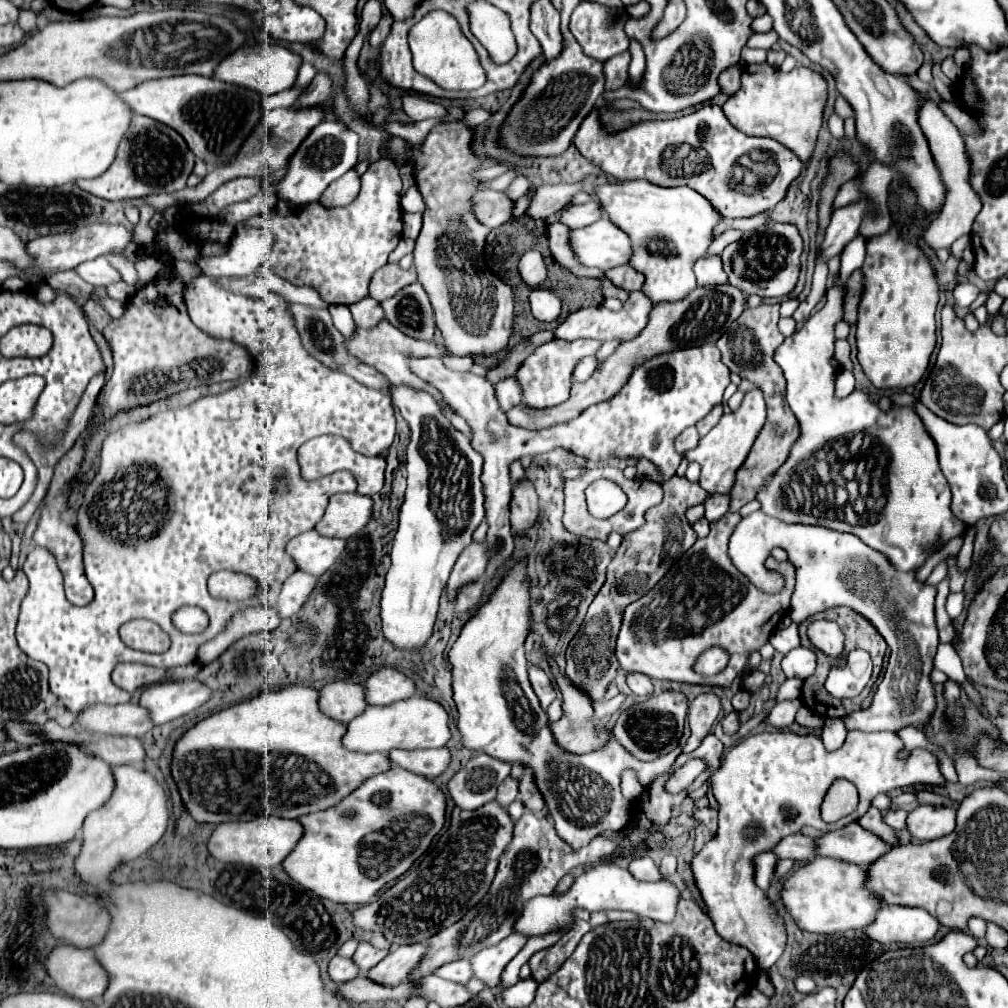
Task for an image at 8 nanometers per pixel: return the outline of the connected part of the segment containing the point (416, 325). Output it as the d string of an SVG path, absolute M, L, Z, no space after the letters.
M419 282L405 286L395 296L383 300L381 306L387 314L387 320L407 336L419 340L433 340L435 336L433 306L429 302L425 288Z

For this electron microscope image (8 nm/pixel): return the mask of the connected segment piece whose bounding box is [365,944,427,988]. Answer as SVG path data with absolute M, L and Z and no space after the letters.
M425 944L399 946L397 950L389 952L377 966L367 970L365 976L381 986L395 988L409 976L409 972L415 968L415 964L419 964L425 950L427 950Z

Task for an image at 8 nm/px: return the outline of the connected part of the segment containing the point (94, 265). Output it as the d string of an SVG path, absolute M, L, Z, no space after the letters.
M99 256L97 260L91 262L83 262L81 266L77 266L77 274L95 286L105 286L111 282L119 282L119 274L109 266L109 262L105 260L105 256Z

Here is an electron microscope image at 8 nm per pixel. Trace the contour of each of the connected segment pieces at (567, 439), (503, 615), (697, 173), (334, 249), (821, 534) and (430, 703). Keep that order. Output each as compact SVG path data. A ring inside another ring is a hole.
M703 344L703 346L693 346L693 348L681 348L681 350L673 350L673 352L665 352L665 354L657 354L649 360L645 360L641 366L637 366L633 370L633 374L629 376L629 380L625 382L625 386L611 396L609 400L603 400L599 404L589 406L585 412L581 412L575 420L565 422L565 424L555 424L551 428L545 428L538 431L525 430L511 426L507 422L505 412L499 406L497 394L495 394L495 384L491 384L487 378L483 376L475 376L475 374L463 374L463 372L453 372L449 370L441 360L435 358L423 358L423 360L411 360L411 370L421 376L423 380L427 380L429 384L433 384L445 398L445 402L459 414L463 416L469 426L473 428L473 438L471 444L477 448L477 452L485 458L483 464L483 494L485 494L485 512L487 512L487 520L489 520L489 530L487 530L487 548L489 548L489 566L487 566L487 576L493 576L495 570L499 566L505 564L505 560L511 556L513 552L513 536L511 536L511 524L509 524L509 500L511 500L511 480L509 480L509 464L515 458L521 456L537 456L543 452L551 452L551 450L565 450L571 452L587 462L605 462L611 458L619 458L619 460L631 460L631 458L647 458L649 462L657 464L663 472L663 478L671 478L675 474L675 470L681 464L681 456L675 452L673 448L673 440L689 426L695 426L715 404L719 404L723 400L723 390L727 388L729 380L729 368L721 362L721 354L717 350L715 344ZM653 444L659 444L657 448L653 448Z
M521 560L513 564L509 572L503 576L501 584L493 590L489 600L475 610L475 614L465 622L457 642L449 650L449 662L453 666L453 700L459 712L457 728L463 736L463 744L469 750L481 750L493 758L505 762L523 762L533 768L537 776L539 790L543 790L545 802L549 806L551 818L555 822L555 830L561 840L565 840L573 850L587 846L601 830L621 830L629 822L631 804L623 798L619 780L623 768L633 768L639 774L643 786L647 786L657 774L667 774L675 758L679 756L679 748L673 752L659 756L651 762L641 762L631 756L615 738L607 740L601 748L589 754L565 754L561 748L555 748L555 740L549 730L549 720L527 678L527 660L525 660L525 638L531 626L531 598L529 598L529 572L527 562Z
M705 104L701 110L673 120L661 122L639 122L619 134L605 134L599 126L597 112L587 116L573 138L573 144L601 166L607 174L615 176L617 180L649 180L659 186L691 186L699 194L707 196L725 218L741 218L741 216L755 216L759 212L775 208L787 194L789 184L801 174L803 162L783 144L771 138L753 138L737 128L733 128L723 114L721 106ZM753 150L765 150L775 156L779 166L779 180L771 180L769 186L763 190L755 190L755 194L745 194L733 188L733 168L737 160Z
M381 158L377 162L373 162L369 166L369 170L361 176L361 192L359 196L341 208L327 208L321 202L311 202L311 204L303 204L299 206L293 214L283 216L281 212L273 210L271 214L261 214L261 216L253 216L247 218L243 222L223 222L223 220L213 219L210 217L201 217L197 221L192 220L185 225L187 236L193 237L195 240L203 242L211 242L211 244L219 244L219 246L229 246L231 240L235 238L235 234L239 230L253 230L253 228L271 228L271 232L275 232L275 244L271 246L271 258L269 258L269 268L285 278L287 282L295 284L295 286L311 286L315 288L321 298L327 304L355 304L359 300L363 300L369 294L369 282L371 276L387 264L387 256L395 250L395 246L401 240L403 234L403 220L401 220L401 208L399 208L399 198L401 198L401 176L399 176L399 168L395 166L393 160L389 158Z
M761 510L737 524L729 542L729 556L749 576L753 566L763 564L773 548L783 548L795 566L796 584L788 610L793 622L799 624L827 608L847 606L871 620L891 648L883 682L877 686L871 706L843 718L847 730L899 732L905 726L927 726L937 708L935 684L931 682L933 658L939 644L933 614L937 590L917 582L915 572L895 572L879 552L867 548L857 536L823 526L785 524Z
M413 696L389 706L369 706L363 716L357 716L347 726L343 744L355 752L391 752L395 748L441 748L451 740L447 710L429 698Z

